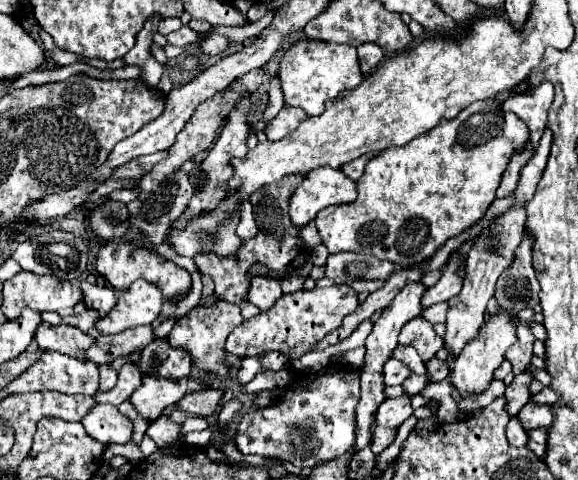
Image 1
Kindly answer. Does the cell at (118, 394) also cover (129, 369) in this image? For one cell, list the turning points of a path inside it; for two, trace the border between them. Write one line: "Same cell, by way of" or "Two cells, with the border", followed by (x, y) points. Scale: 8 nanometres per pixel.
Same cell, by way of (127, 391)

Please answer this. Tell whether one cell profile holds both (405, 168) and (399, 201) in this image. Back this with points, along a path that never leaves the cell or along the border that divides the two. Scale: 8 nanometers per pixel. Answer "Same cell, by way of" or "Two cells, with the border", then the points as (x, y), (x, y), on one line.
Same cell, by way of (398, 184)

